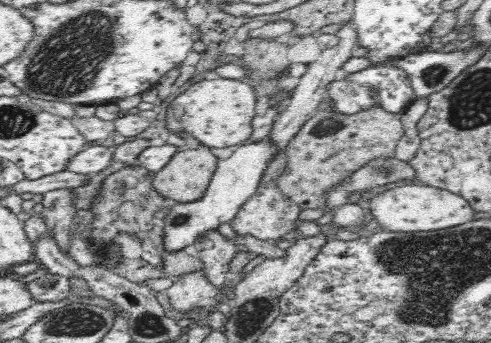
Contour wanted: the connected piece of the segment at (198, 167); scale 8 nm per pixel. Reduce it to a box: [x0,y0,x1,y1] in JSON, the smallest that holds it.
[153,144,217,202]

